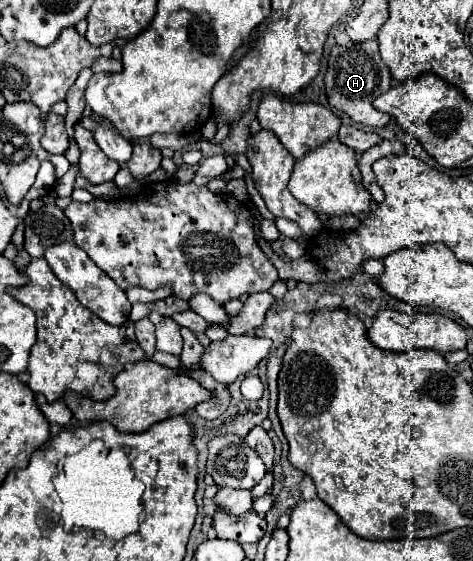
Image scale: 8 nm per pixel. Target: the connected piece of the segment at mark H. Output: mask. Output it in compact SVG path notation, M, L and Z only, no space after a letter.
M366 40L366 42L350 42L348 46L334 46L328 62L328 74L324 78L326 96L332 108L348 114L354 122L368 124L368 126L386 126L390 122L390 116L384 112L378 112L372 102L376 96L388 92L392 88L392 76L388 66L380 58L378 42Z

